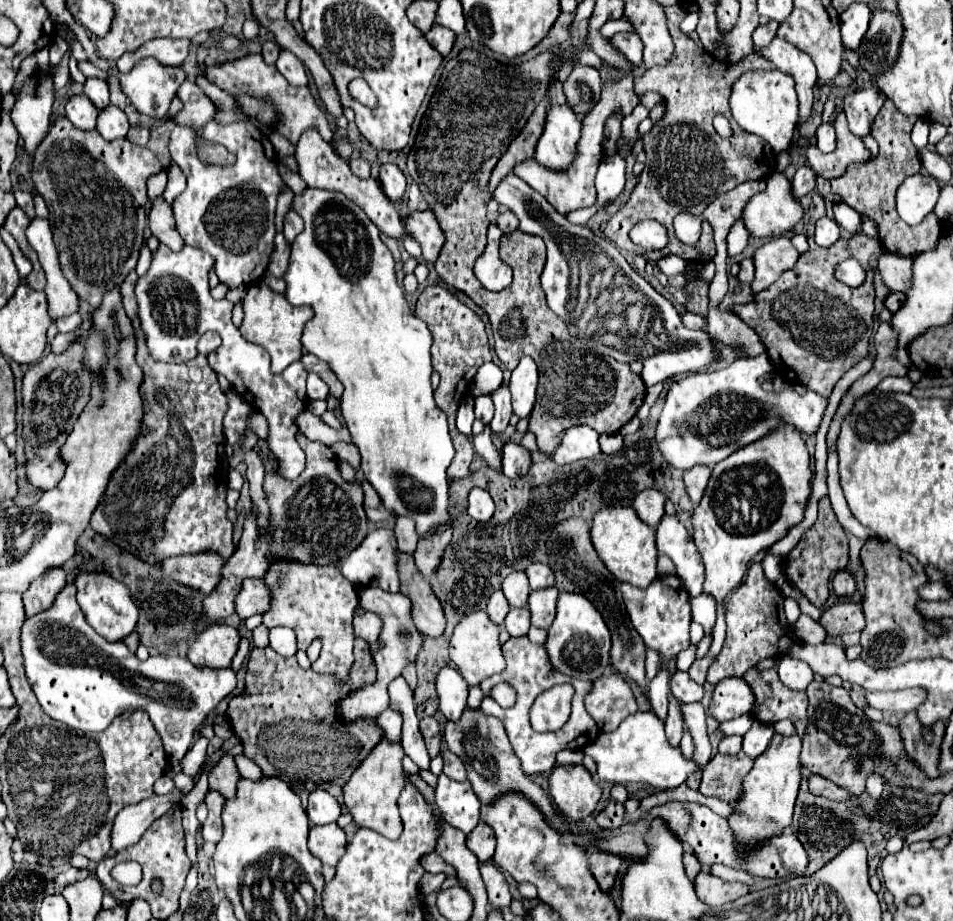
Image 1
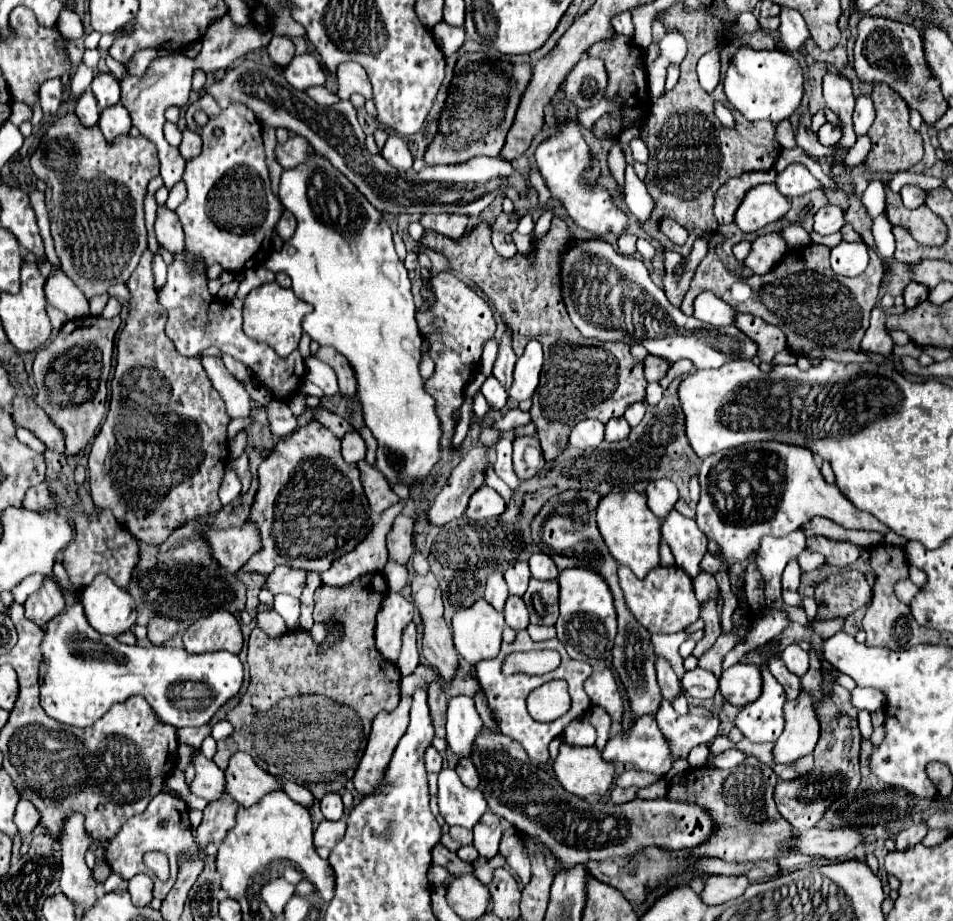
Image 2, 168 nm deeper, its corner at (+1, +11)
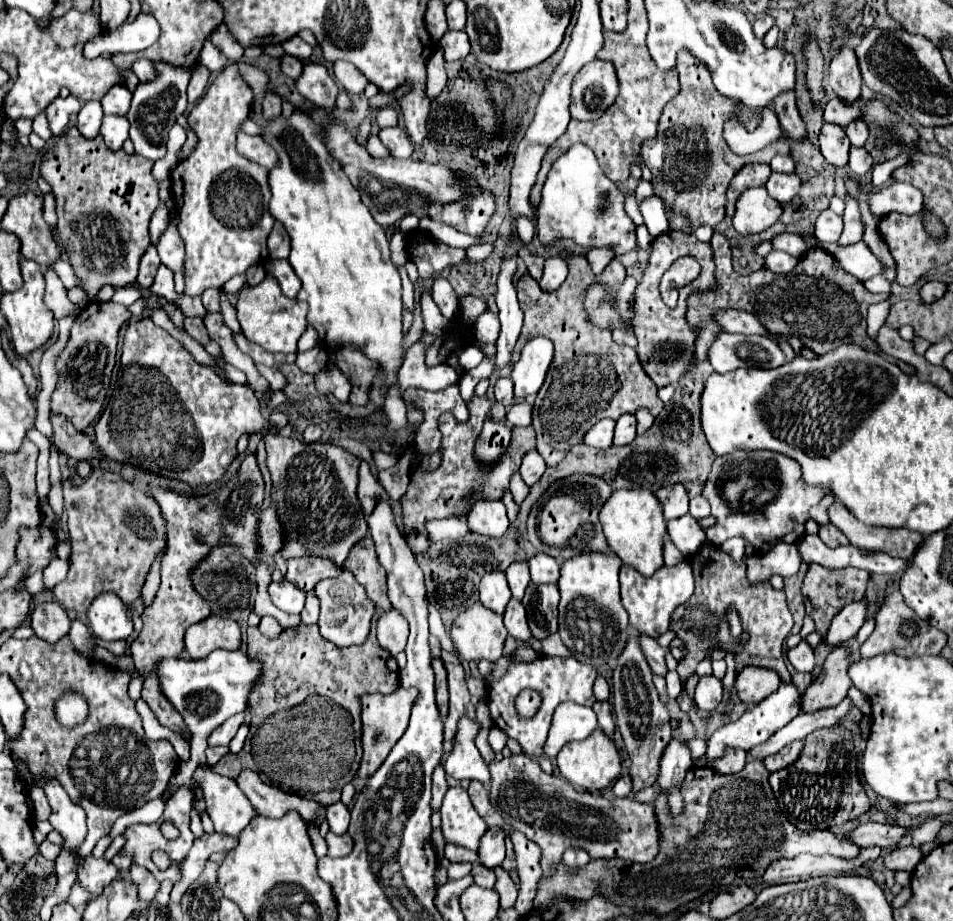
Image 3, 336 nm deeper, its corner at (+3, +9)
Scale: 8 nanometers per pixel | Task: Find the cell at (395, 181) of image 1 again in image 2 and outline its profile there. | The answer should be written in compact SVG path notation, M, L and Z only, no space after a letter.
M391 134L385 142L385 148L381 150L381 156L391 164L395 166L397 170L409 170L413 166L413 158L411 158L411 152L405 144L405 140L401 136L395 136Z

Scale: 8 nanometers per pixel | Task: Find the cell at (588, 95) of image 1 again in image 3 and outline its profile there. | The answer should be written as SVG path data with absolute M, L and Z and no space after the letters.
M591 60L585 64L573 82L571 116L575 120L597 120L617 98L619 84L613 64Z

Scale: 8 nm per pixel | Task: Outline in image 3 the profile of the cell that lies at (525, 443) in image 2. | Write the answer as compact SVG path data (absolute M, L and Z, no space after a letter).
M531 450L523 456L523 464L519 468L521 478L525 480L527 486L533 486L545 472L545 460L539 456L537 450Z

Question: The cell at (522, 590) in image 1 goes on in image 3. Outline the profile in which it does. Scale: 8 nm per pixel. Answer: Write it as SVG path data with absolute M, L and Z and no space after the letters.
M513 562L505 572L507 572L507 580L509 580L509 588L513 592L513 598L521 600L525 588L529 584L529 566L527 566L527 562Z

